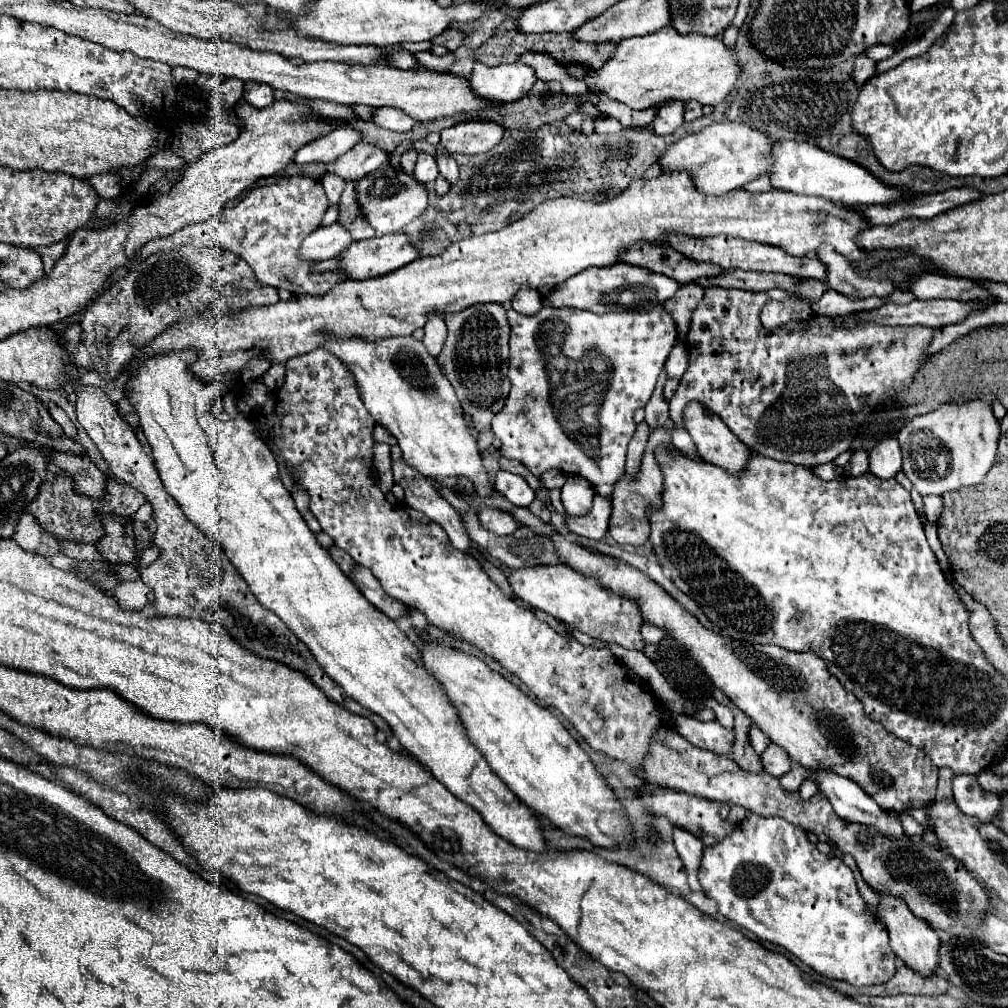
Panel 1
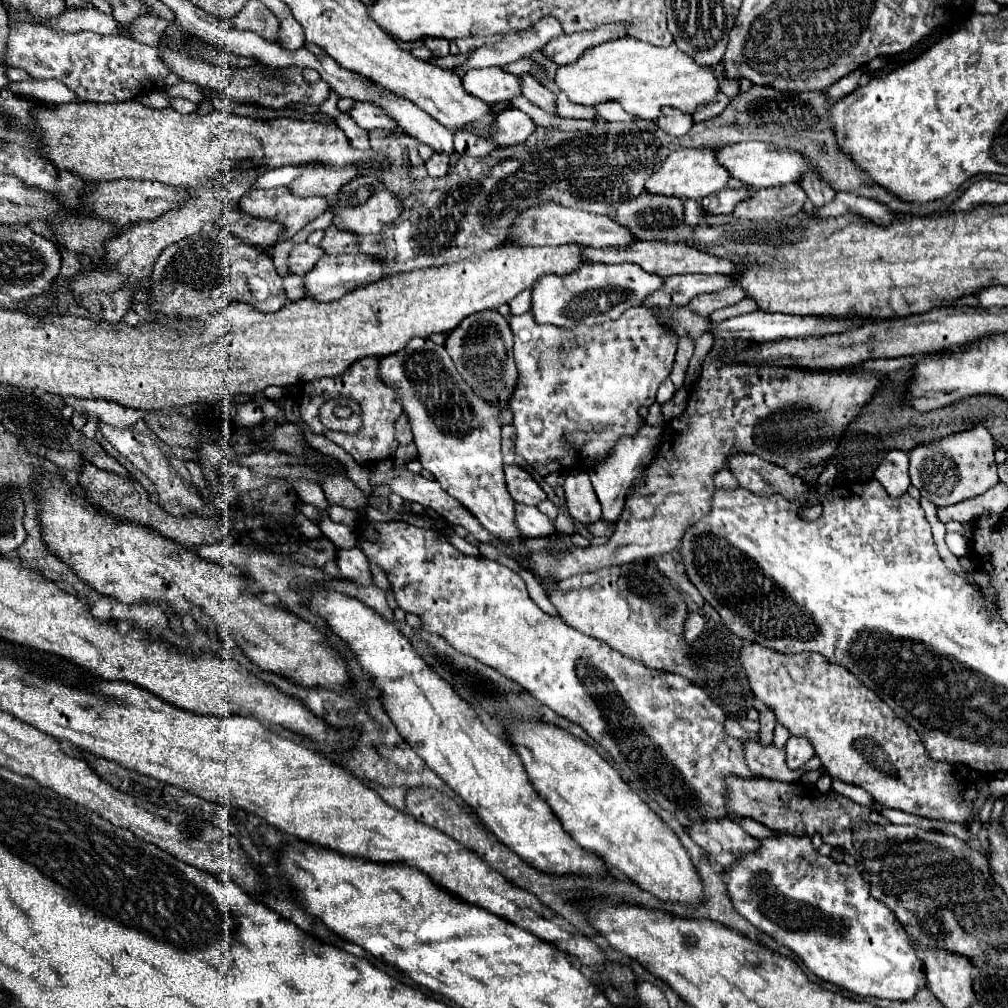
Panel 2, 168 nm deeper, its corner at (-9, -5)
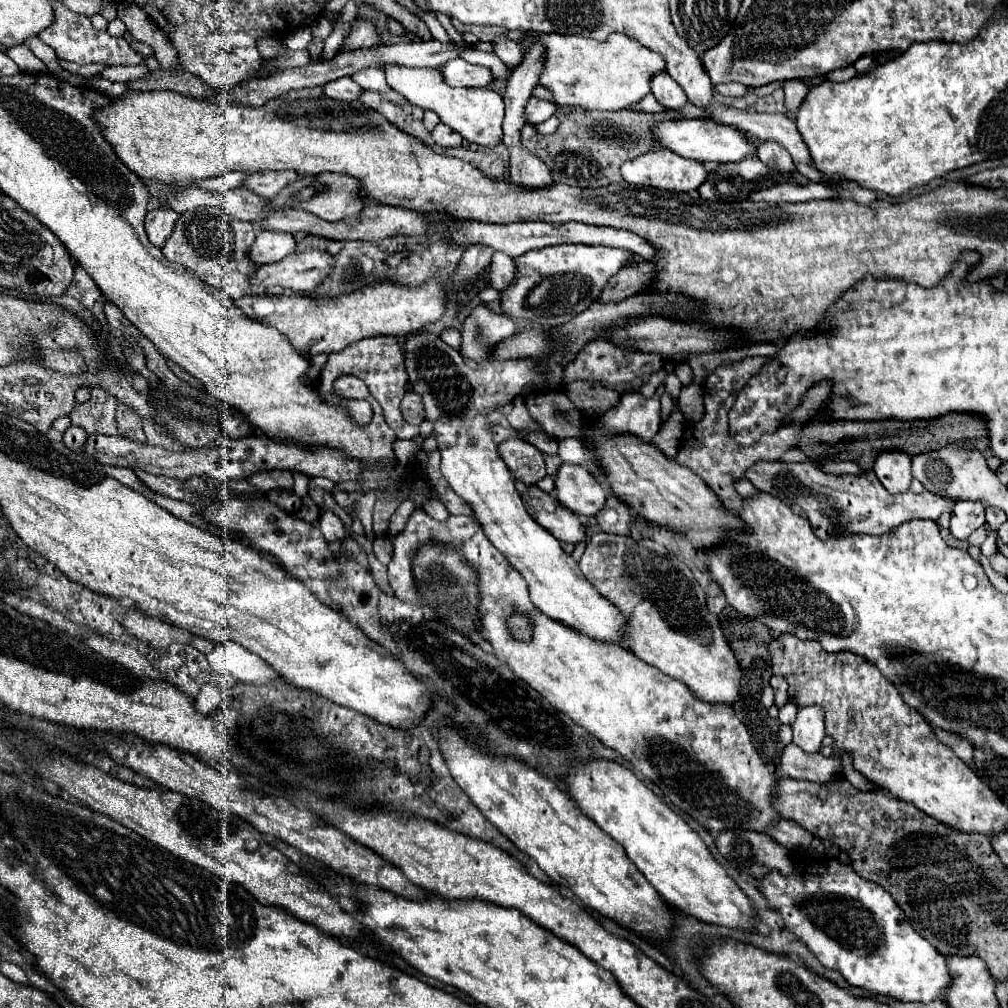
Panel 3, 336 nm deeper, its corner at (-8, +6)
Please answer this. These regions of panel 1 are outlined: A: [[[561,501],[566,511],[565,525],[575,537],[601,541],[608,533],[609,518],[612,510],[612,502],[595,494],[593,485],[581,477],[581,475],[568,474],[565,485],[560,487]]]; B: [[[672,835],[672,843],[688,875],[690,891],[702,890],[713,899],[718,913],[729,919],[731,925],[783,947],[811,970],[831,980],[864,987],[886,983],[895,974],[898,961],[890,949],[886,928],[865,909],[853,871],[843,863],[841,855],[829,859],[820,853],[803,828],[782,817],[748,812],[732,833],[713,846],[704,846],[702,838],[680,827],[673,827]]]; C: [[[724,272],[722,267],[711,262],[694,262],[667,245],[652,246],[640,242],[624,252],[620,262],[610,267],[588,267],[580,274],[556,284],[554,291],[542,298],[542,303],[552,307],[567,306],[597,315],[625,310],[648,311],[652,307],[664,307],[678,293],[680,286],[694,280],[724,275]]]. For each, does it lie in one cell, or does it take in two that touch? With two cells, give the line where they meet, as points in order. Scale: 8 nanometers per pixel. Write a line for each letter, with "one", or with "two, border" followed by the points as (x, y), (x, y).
A: two, border (596, 494), (593, 497), (589, 512), (578, 516), (567, 515)
B: two, border (704, 846), (696, 871), (698, 883), (702, 889)
C: two, border (621, 261), (637, 264), (658, 273), (666, 274), (680, 285)

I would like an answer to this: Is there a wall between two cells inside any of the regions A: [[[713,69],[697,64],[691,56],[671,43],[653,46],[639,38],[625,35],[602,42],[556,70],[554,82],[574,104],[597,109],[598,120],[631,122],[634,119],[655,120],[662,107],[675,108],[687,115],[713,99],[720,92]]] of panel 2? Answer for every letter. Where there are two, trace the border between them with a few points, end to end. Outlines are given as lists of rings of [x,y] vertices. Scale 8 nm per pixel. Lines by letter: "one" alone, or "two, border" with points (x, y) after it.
A: two, border (597, 108), (602, 102), (615, 101), (635, 118)

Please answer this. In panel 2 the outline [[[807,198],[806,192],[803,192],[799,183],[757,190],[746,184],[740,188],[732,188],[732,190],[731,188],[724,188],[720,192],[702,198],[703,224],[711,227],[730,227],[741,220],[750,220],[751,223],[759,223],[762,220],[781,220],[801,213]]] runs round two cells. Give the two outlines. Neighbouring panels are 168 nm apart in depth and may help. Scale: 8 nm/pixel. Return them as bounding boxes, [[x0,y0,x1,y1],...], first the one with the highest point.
[[703,183,807,227],[701,184,755,215]]

